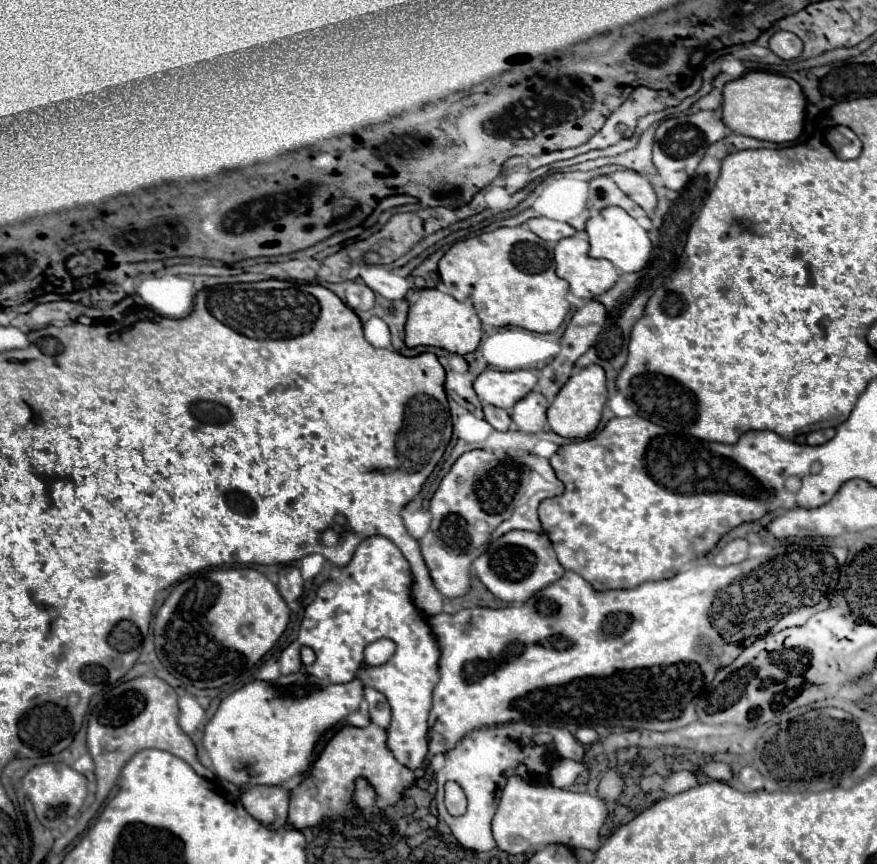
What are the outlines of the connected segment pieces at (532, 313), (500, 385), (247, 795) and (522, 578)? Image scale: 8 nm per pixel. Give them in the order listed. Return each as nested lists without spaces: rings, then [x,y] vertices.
[[[527,225],[519,227],[499,227],[495,231],[471,237],[467,241],[455,243],[439,261],[439,277],[447,287],[447,293],[457,301],[471,301],[481,323],[485,327],[521,327],[535,333],[551,333],[559,329],[569,313],[569,283],[555,275],[553,245],[539,239]]]
[[[487,369],[475,379],[475,393],[485,405],[501,409],[513,407],[537,385],[537,375],[531,369],[519,371],[495,371]]]
[[[253,785],[241,793],[243,807],[261,823],[281,829],[287,823],[289,791],[279,785]]]
[[[509,531],[497,541],[489,543],[487,551],[473,561],[477,577],[483,585],[505,603],[525,603],[537,591],[555,583],[563,575],[563,567],[559,565],[553,545],[545,533],[533,531]]]

